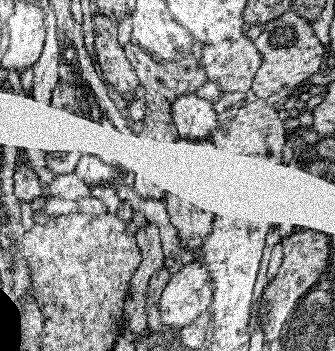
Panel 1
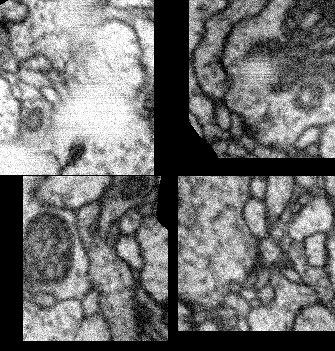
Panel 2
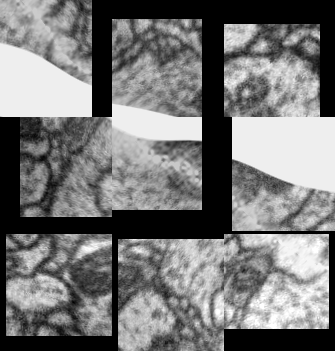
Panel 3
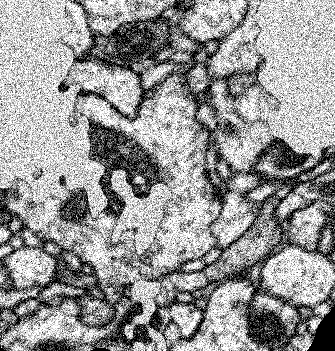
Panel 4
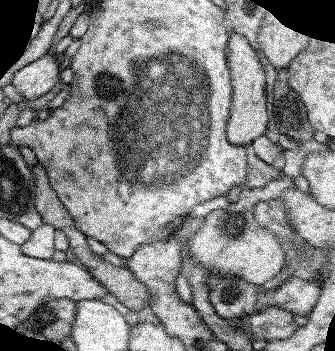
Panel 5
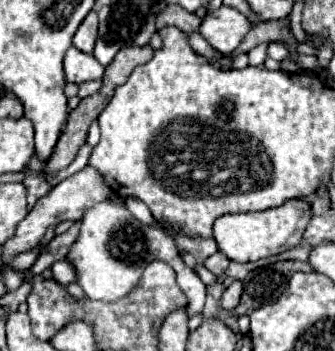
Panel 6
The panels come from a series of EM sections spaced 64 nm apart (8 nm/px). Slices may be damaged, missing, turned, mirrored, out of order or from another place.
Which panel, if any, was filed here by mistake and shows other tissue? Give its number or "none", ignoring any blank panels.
1

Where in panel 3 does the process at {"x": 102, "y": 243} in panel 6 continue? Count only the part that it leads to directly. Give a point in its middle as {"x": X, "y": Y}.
{"x": 144, "y": 316}

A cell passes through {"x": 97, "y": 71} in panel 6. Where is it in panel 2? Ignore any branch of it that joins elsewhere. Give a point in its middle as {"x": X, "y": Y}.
{"x": 317, "y": 215}

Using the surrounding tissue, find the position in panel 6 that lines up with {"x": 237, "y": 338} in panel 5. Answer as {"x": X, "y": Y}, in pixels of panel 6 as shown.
{"x": 30, "y": 286}

